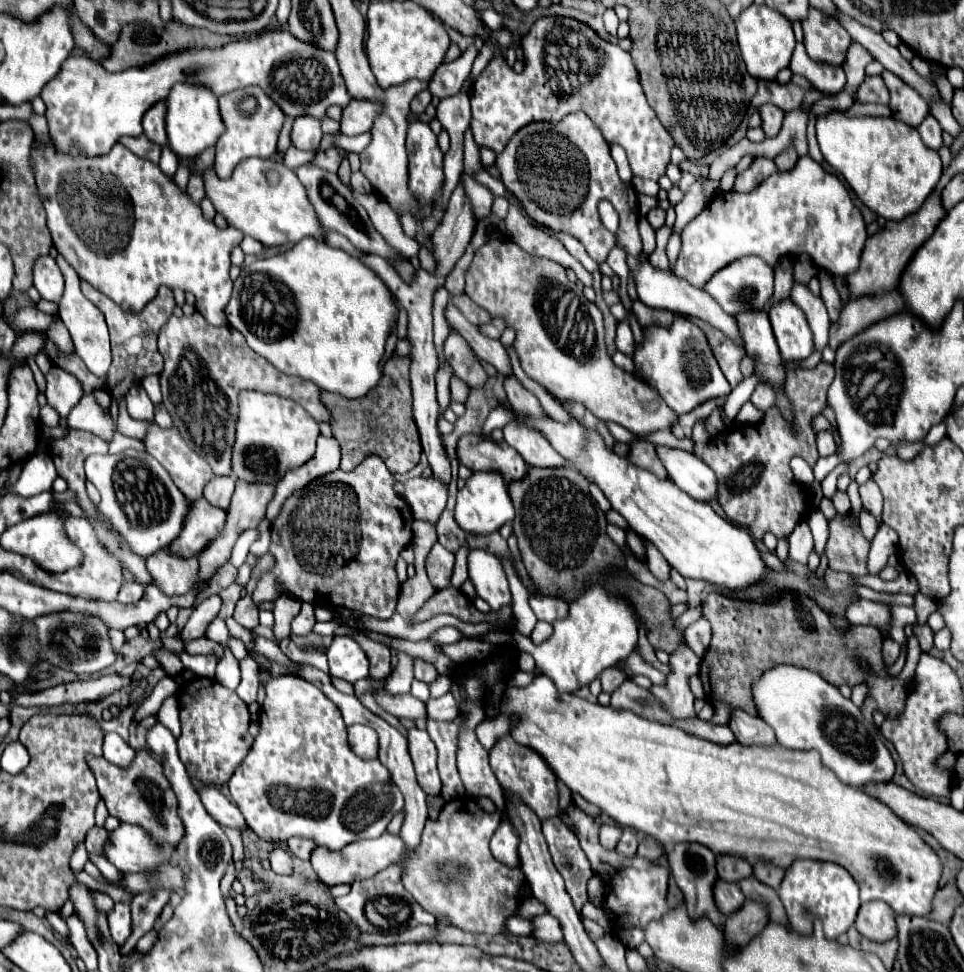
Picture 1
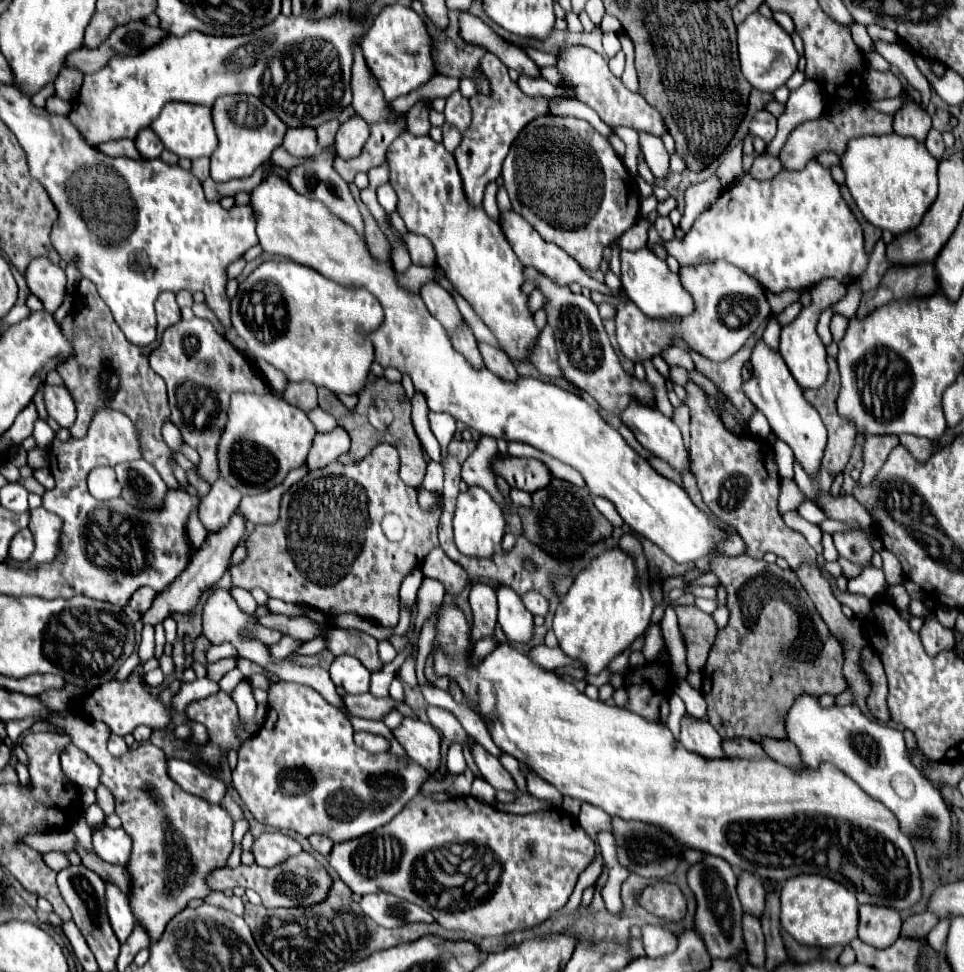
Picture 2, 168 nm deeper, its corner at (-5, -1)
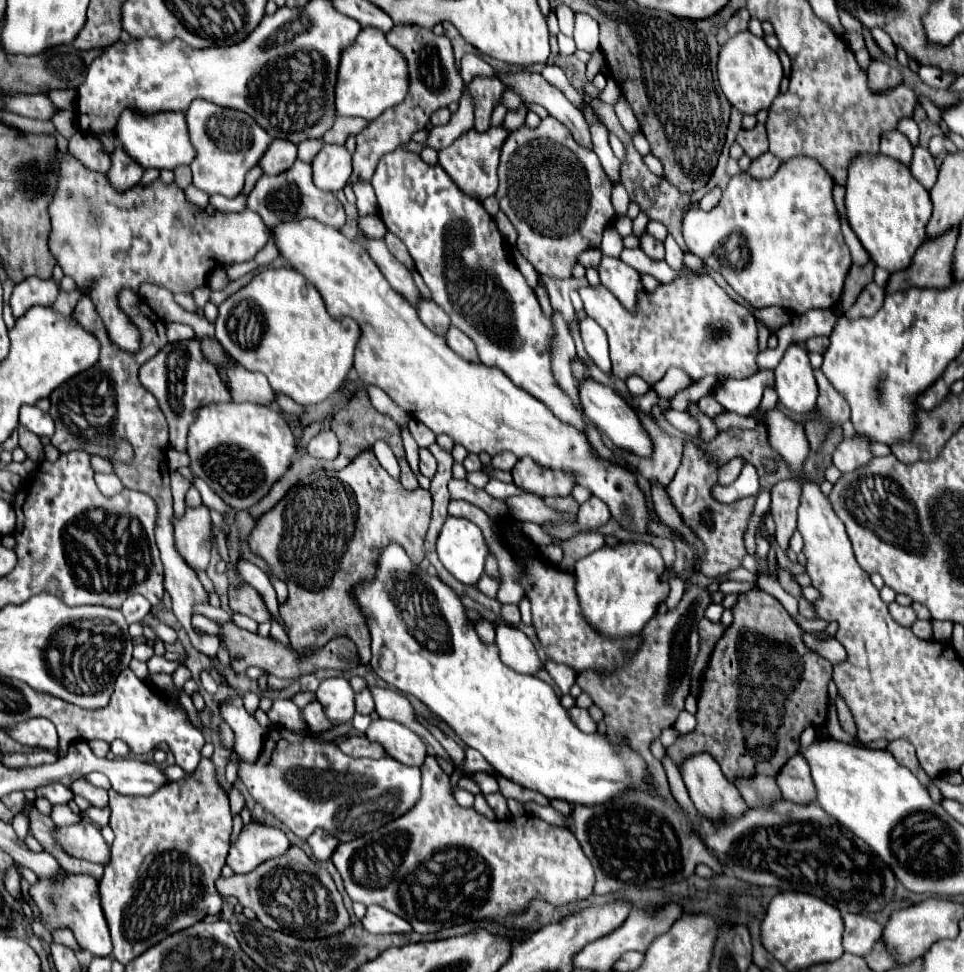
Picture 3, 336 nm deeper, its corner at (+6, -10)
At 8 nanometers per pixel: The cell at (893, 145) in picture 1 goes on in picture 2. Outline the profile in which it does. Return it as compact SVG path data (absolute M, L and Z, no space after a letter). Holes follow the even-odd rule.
M898 134L858 136L848 142L848 148L840 156L840 160L842 160L842 170L846 172L846 186L856 206L864 214L864 218L872 226L892 232L892 236L900 236L908 230L914 230L938 196L938 162L928 154L926 146L916 142L914 138L906 138Z

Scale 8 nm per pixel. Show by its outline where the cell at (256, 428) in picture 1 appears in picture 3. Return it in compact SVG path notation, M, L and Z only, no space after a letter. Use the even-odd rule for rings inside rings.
M211 403L203 405L197 411L197 419L193 427L189 427L189 459L191 459L191 469L195 475L205 479L205 483L235 511L245 511L259 503L269 489L273 487L275 481L279 481L285 471L289 469L293 455L295 455L295 435L291 427L285 423L285 419L263 405L257 403Z

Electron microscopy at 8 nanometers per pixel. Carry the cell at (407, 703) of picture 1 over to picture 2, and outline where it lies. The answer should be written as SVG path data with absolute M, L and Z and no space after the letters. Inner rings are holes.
M368 692L366 694L344 694L342 696L344 708L348 710L348 714L358 716L358 718L368 718L368 720L380 720L388 710L394 708L394 700L392 698L374 698Z

